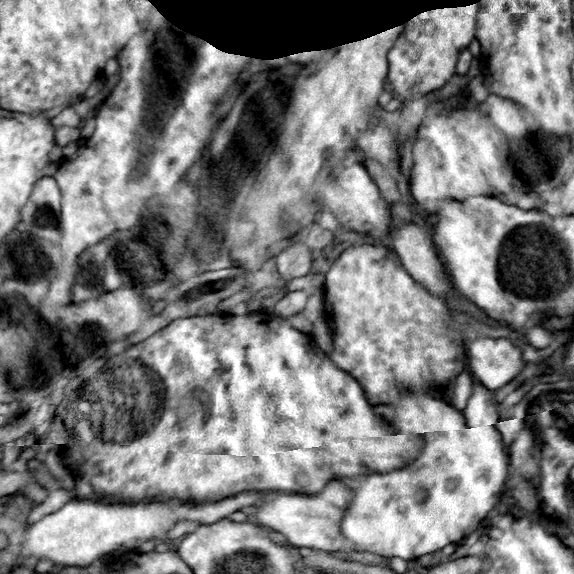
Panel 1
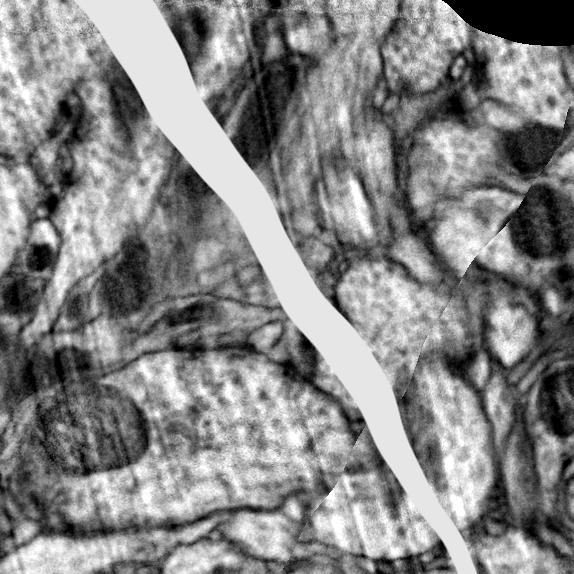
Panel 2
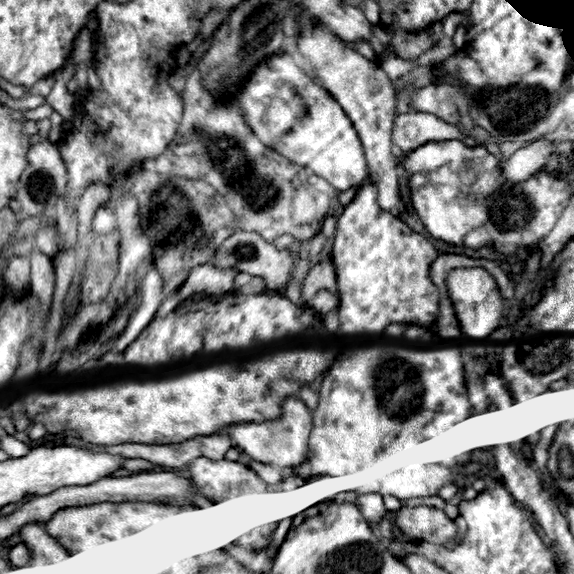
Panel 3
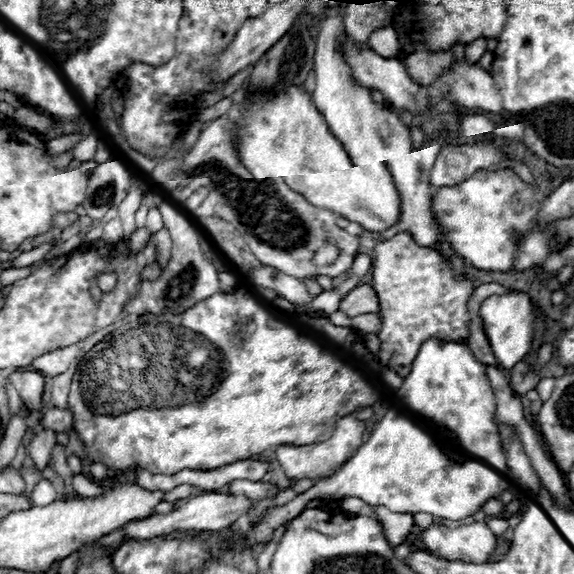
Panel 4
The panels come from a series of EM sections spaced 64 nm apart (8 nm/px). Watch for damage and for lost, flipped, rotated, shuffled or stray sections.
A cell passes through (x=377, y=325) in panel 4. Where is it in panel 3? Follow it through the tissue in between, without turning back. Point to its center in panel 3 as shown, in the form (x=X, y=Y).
(x=325, y=302)

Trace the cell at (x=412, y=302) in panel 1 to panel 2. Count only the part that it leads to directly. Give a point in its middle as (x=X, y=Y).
(x=397, y=328)

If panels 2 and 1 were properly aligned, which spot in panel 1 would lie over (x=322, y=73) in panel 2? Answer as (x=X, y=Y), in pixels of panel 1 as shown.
(x=323, y=80)

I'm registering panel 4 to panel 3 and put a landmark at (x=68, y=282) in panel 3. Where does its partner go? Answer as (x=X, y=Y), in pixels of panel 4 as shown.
(x=125, y=257)

